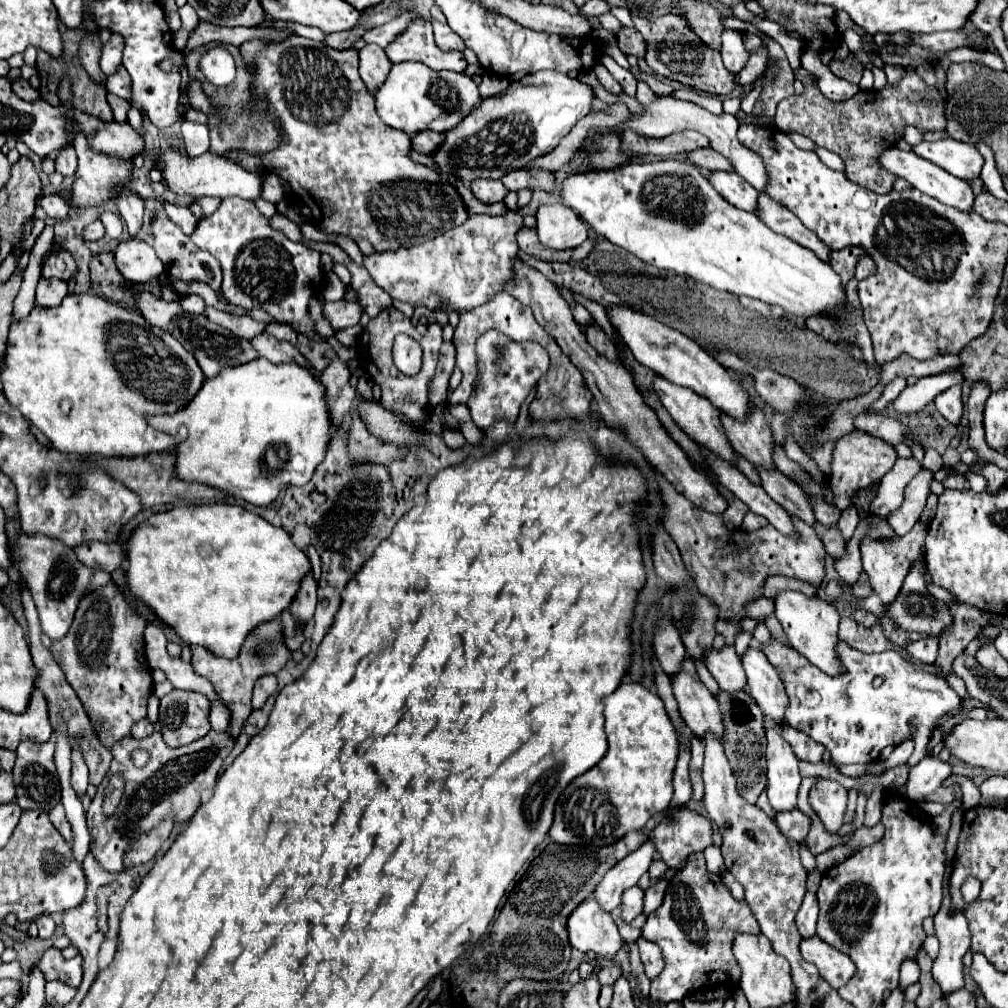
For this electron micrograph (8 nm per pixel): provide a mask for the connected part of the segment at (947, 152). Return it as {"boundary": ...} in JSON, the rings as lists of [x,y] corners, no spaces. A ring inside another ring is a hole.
{"boundary":[[[953,138],[921,142],[913,148],[913,152],[963,180],[979,178],[983,168],[983,156],[979,154],[979,150],[973,144],[957,142]]]}

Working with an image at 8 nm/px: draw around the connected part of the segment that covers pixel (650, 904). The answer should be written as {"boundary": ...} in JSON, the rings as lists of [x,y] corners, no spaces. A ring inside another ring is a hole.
{"boundary":[[[663,878],[663,880],[655,882],[653,886],[649,886],[645,890],[645,910],[643,910],[643,914],[651,914],[661,906],[663,896],[665,896],[665,888],[667,888],[667,880]]]}

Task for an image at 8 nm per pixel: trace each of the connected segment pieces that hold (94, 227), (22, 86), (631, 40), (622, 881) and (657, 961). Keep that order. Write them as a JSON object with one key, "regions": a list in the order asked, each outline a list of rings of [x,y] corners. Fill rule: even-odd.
{"regions":[[[[95,220],[93,224],[89,224],[87,226],[87,230],[85,230],[85,240],[101,240],[105,236],[105,228],[103,228],[103,224],[101,224],[101,220]]],[[[17,78],[17,80],[15,80],[11,86],[13,86],[15,94],[17,94],[19,98],[23,98],[23,100],[33,102],[33,100],[39,100],[39,98],[41,98],[39,90],[31,88],[31,86],[29,86],[29,82],[27,82],[27,80],[23,80],[23,78]]],[[[621,26],[621,30],[617,32],[617,44],[625,54],[633,54],[637,58],[645,58],[647,54],[647,42],[635,28]]],[[[645,842],[627,858],[619,860],[611,870],[607,870],[607,874],[603,876],[603,880],[597,884],[593,892],[593,898],[605,912],[613,912],[621,904],[623,890],[635,886],[639,878],[649,870],[653,852],[655,846],[651,846],[651,842]]],[[[639,938],[637,940],[637,946],[639,946],[639,952],[641,952],[641,962],[645,966],[645,974],[653,980],[659,976],[659,972],[663,970],[663,958],[661,958],[661,950],[659,946],[655,946],[653,942],[645,940],[645,938]]]]}

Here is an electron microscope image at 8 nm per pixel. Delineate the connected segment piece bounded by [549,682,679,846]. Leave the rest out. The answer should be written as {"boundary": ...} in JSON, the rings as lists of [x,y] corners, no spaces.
{"boundary":[[[629,682],[621,684],[613,694],[603,698],[605,704],[605,732],[609,740],[607,756],[591,768],[587,774],[581,774],[567,786],[563,798],[555,806],[555,820],[549,830],[549,836],[557,844],[577,844],[577,834],[583,842],[593,846],[609,846],[621,840],[627,832],[641,830],[651,816],[667,810],[673,796],[673,770],[679,756],[679,742],[675,728],[665,714],[663,702],[657,694],[649,692],[641,684]]]}

